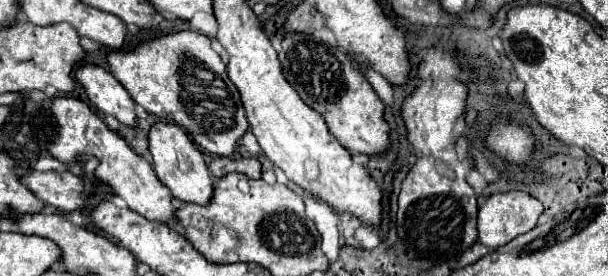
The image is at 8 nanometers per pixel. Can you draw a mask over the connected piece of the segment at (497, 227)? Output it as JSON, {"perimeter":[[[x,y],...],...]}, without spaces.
{"perimeter":[[[524,192],[494,194],[494,196],[490,196],[486,200],[486,204],[478,212],[478,242],[488,246],[488,248],[504,246],[510,240],[514,240],[516,236],[526,234],[532,228],[536,228],[542,210],[544,210],[544,206],[536,198],[532,198],[532,196],[524,194]]]}

